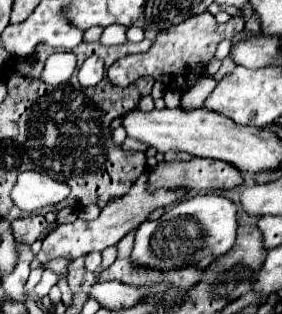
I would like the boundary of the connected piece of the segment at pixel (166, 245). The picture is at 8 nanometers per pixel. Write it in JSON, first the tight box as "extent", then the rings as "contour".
{"extent":[135,194,237,272],"contour":[[[205,194],[193,196],[171,206],[159,220],[145,220],[135,232],[135,266],[157,272],[169,272],[195,266],[203,258],[219,258],[227,254],[237,238],[237,206],[229,198]]]}

